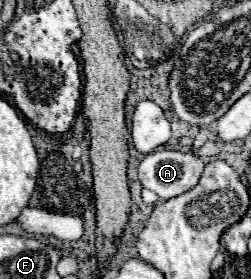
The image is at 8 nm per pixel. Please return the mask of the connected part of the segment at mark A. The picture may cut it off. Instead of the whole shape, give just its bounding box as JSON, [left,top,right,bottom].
[138,151,204,201]

